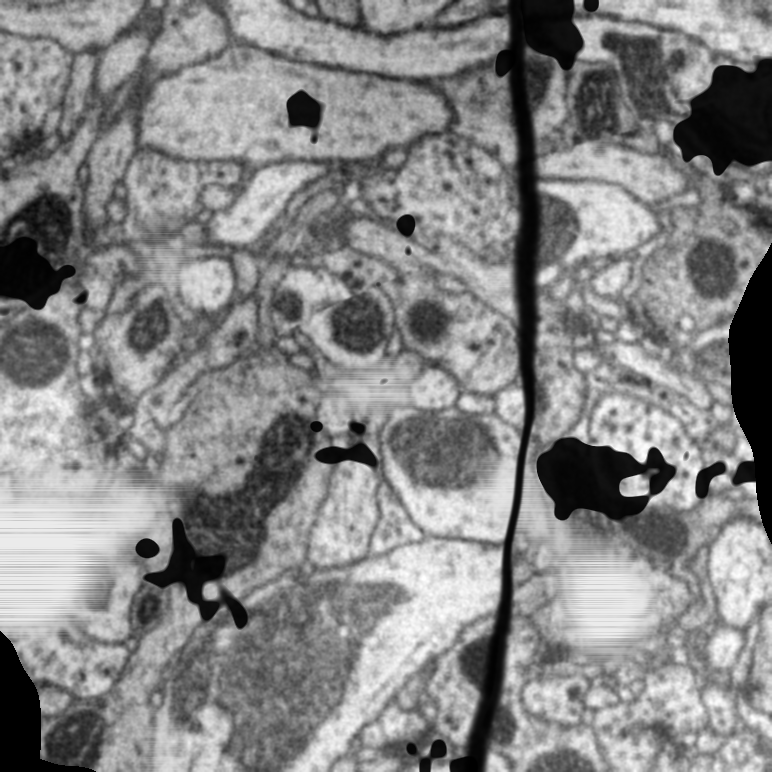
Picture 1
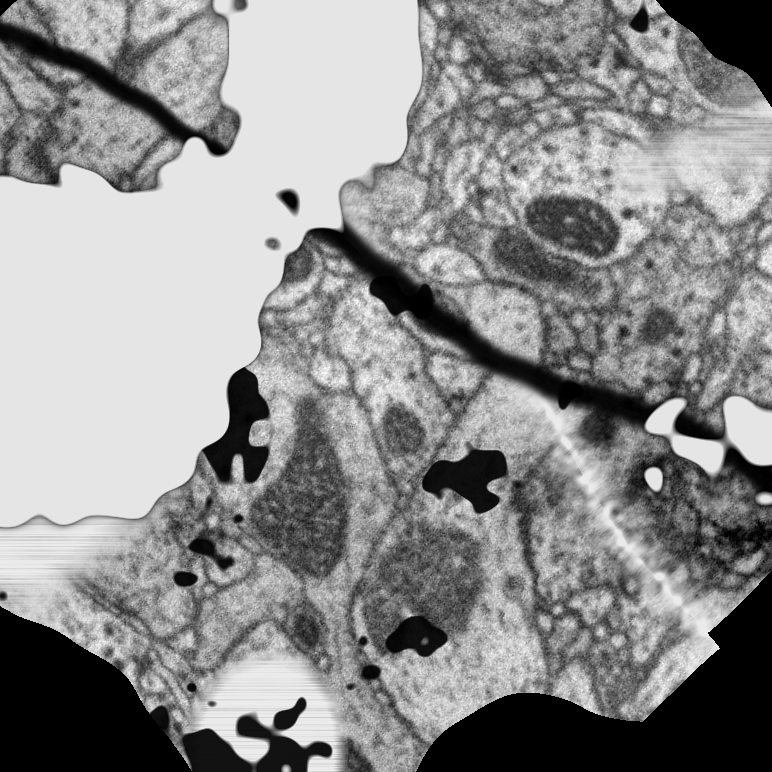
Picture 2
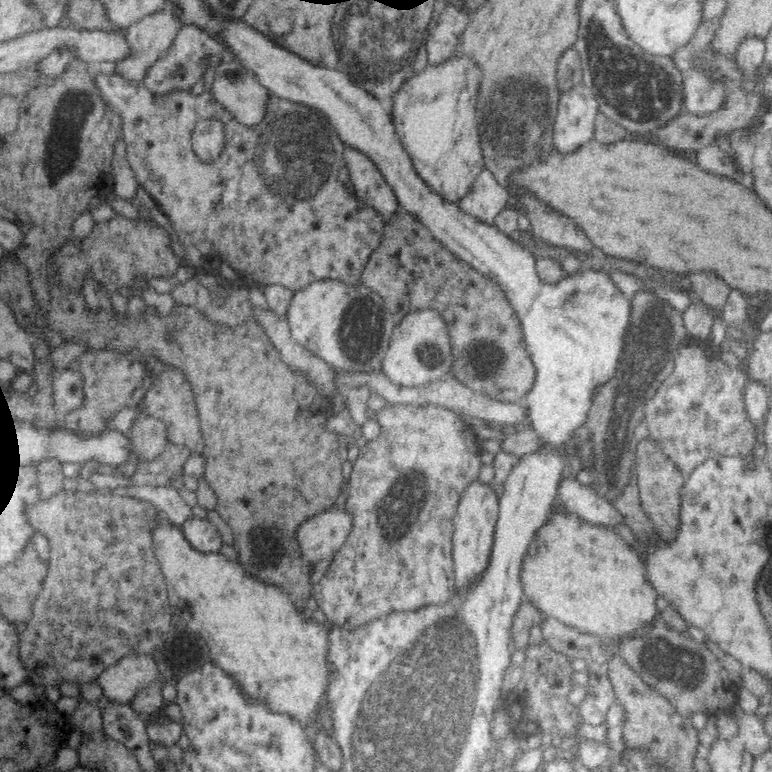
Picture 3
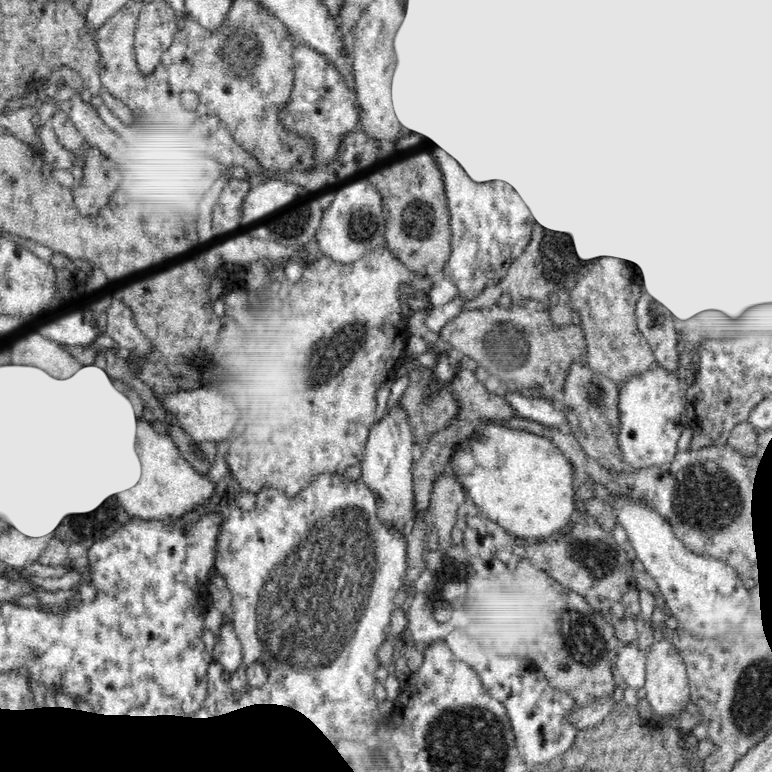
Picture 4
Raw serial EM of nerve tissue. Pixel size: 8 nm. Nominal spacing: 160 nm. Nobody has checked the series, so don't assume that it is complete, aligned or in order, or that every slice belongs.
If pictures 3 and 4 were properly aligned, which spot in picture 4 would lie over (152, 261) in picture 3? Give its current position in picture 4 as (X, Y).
(92, 145)

